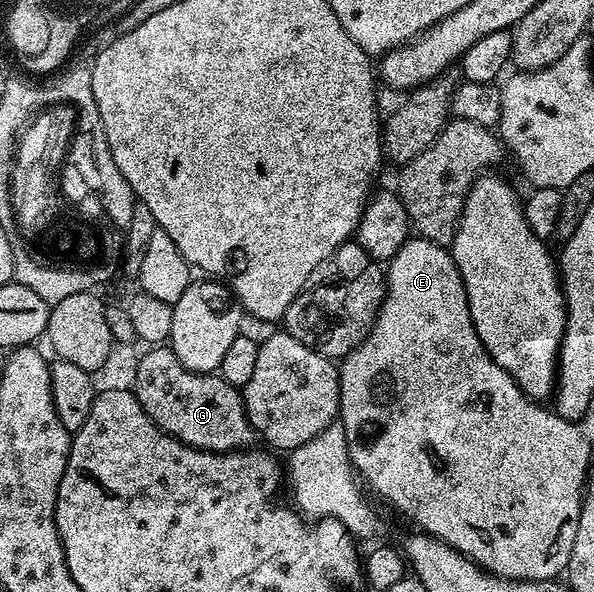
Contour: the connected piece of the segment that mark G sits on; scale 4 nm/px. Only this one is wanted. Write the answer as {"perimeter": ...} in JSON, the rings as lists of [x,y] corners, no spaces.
{"perimeter":[[[150,346],[145,349],[146,353],[138,360],[138,369],[134,372],[134,384],[132,383],[132,391],[134,397],[140,402],[140,406],[148,414],[148,418],[152,418],[152,422],[163,432],[167,432],[169,436],[176,437],[180,442],[184,442],[193,448],[199,448],[205,452],[240,452],[251,447],[250,444],[256,440],[256,433],[254,428],[250,425],[250,420],[246,416],[246,408],[242,405],[242,394],[239,389],[234,388],[228,382],[224,382],[222,377],[217,374],[208,372],[193,372],[185,368],[180,362],[180,358],[176,358],[174,351],[168,346]]]}

